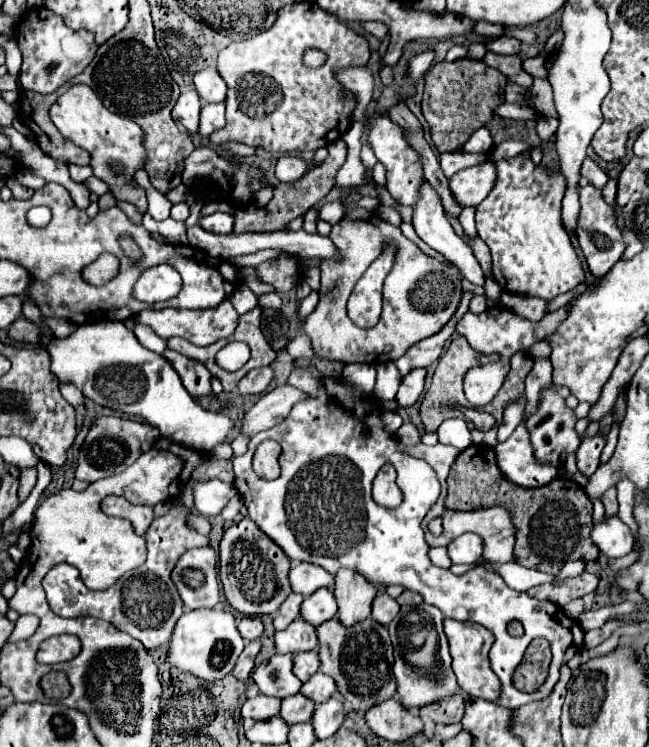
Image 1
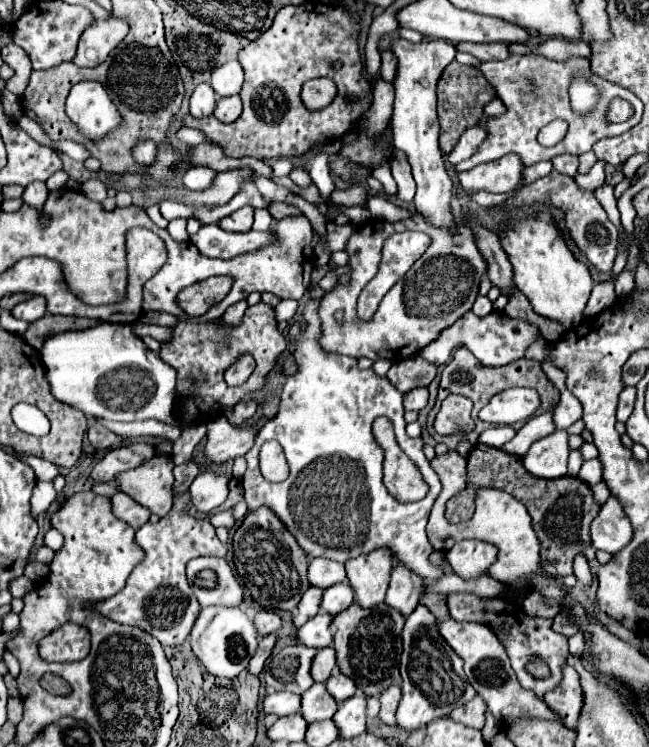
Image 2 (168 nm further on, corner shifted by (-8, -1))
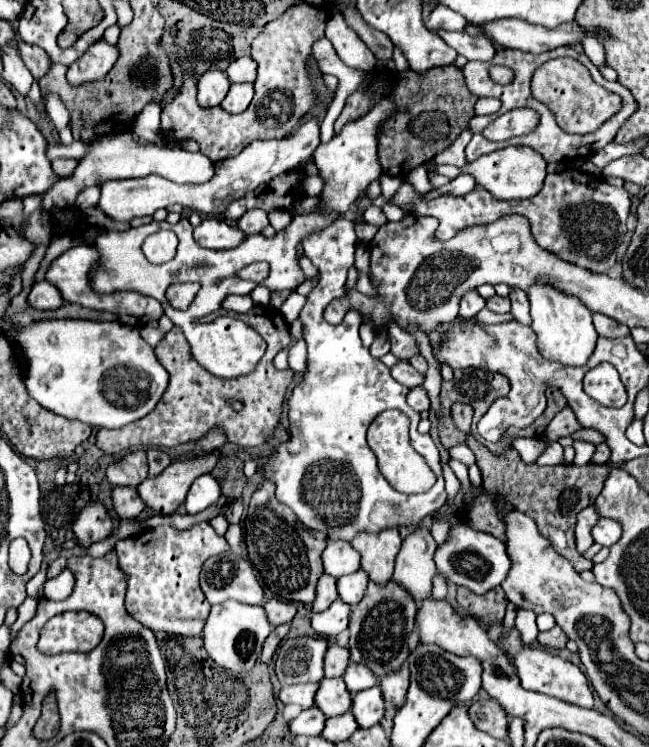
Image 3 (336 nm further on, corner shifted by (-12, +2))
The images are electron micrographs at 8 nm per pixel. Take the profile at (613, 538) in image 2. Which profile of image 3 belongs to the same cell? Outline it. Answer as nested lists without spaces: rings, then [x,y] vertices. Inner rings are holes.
[[[602,517],[596,527],[592,529],[592,537],[596,543],[600,543],[602,547],[612,547],[622,533],[622,525],[610,517]]]

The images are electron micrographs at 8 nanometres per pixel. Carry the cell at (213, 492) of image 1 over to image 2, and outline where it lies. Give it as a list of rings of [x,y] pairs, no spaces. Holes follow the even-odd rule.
[[[200,472],[190,486],[192,506],[204,514],[224,504],[228,496],[228,478],[214,472]]]

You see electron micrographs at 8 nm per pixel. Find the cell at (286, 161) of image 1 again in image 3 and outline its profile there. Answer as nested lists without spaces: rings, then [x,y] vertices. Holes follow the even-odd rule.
[[[304,175],[304,179],[302,179],[302,189],[304,189],[306,195],[316,197],[316,195],[320,195],[320,191],[322,191],[322,179],[320,179],[318,175]]]

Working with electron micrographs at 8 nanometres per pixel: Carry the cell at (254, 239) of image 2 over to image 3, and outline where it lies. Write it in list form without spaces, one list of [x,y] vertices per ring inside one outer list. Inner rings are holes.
[[[204,219],[202,225],[194,229],[194,239],[200,247],[222,251],[238,247],[246,239],[246,233],[222,219]]]

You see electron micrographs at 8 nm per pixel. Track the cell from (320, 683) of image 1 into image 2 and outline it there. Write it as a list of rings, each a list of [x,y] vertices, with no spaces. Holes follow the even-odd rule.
[[[334,668],[332,676],[328,678],[326,688],[328,688],[328,692],[336,698],[338,704],[344,702],[346,698],[354,696],[354,692],[356,692],[356,684],[352,682],[352,678],[348,678],[346,674],[342,674],[338,668]]]

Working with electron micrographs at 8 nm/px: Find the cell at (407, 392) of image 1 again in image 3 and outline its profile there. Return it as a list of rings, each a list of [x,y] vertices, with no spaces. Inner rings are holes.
[[[414,387],[410,393],[408,393],[408,405],[414,409],[414,411],[428,411],[430,409],[430,397],[428,397],[428,391],[424,387]]]

